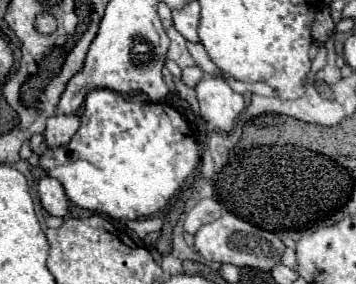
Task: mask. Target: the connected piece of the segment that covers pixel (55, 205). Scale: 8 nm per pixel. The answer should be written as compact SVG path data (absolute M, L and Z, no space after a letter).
M42 177L40 183L38 183L38 197L40 197L42 207L50 215L54 215L54 217L66 217L68 215L70 201L64 193L64 187L56 179Z

